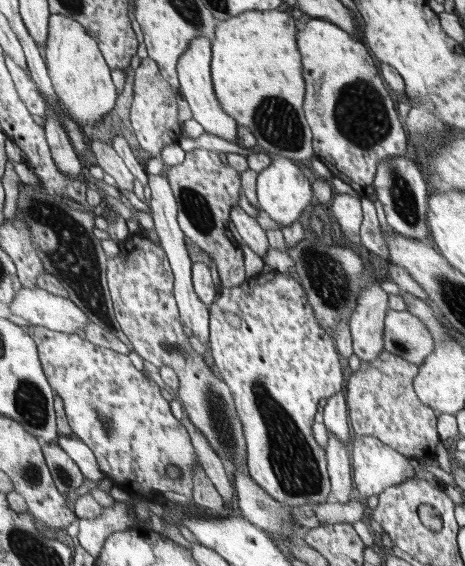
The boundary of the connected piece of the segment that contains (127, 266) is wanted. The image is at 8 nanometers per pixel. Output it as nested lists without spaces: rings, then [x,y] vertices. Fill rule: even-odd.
[[[141,233],[131,234],[118,245],[118,255],[107,257],[107,277],[114,301],[115,319],[141,358],[157,368],[166,365],[177,372],[180,379],[177,399],[222,461],[227,462],[230,468],[236,465],[243,473],[250,473],[246,429],[239,415],[234,393],[225,380],[213,373],[213,369],[205,361],[205,355],[193,349],[183,329],[184,323],[174,292],[174,269],[166,251],[155,242],[153,236],[146,238]]]

